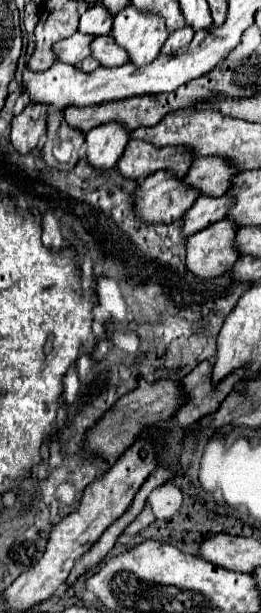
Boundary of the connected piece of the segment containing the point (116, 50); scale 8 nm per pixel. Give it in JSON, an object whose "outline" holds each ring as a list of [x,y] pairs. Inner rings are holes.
{"outline":[[[100,35],[92,41],[92,57],[100,61],[104,67],[118,67],[128,63],[128,53],[116,41],[112,41],[110,35]]]}

